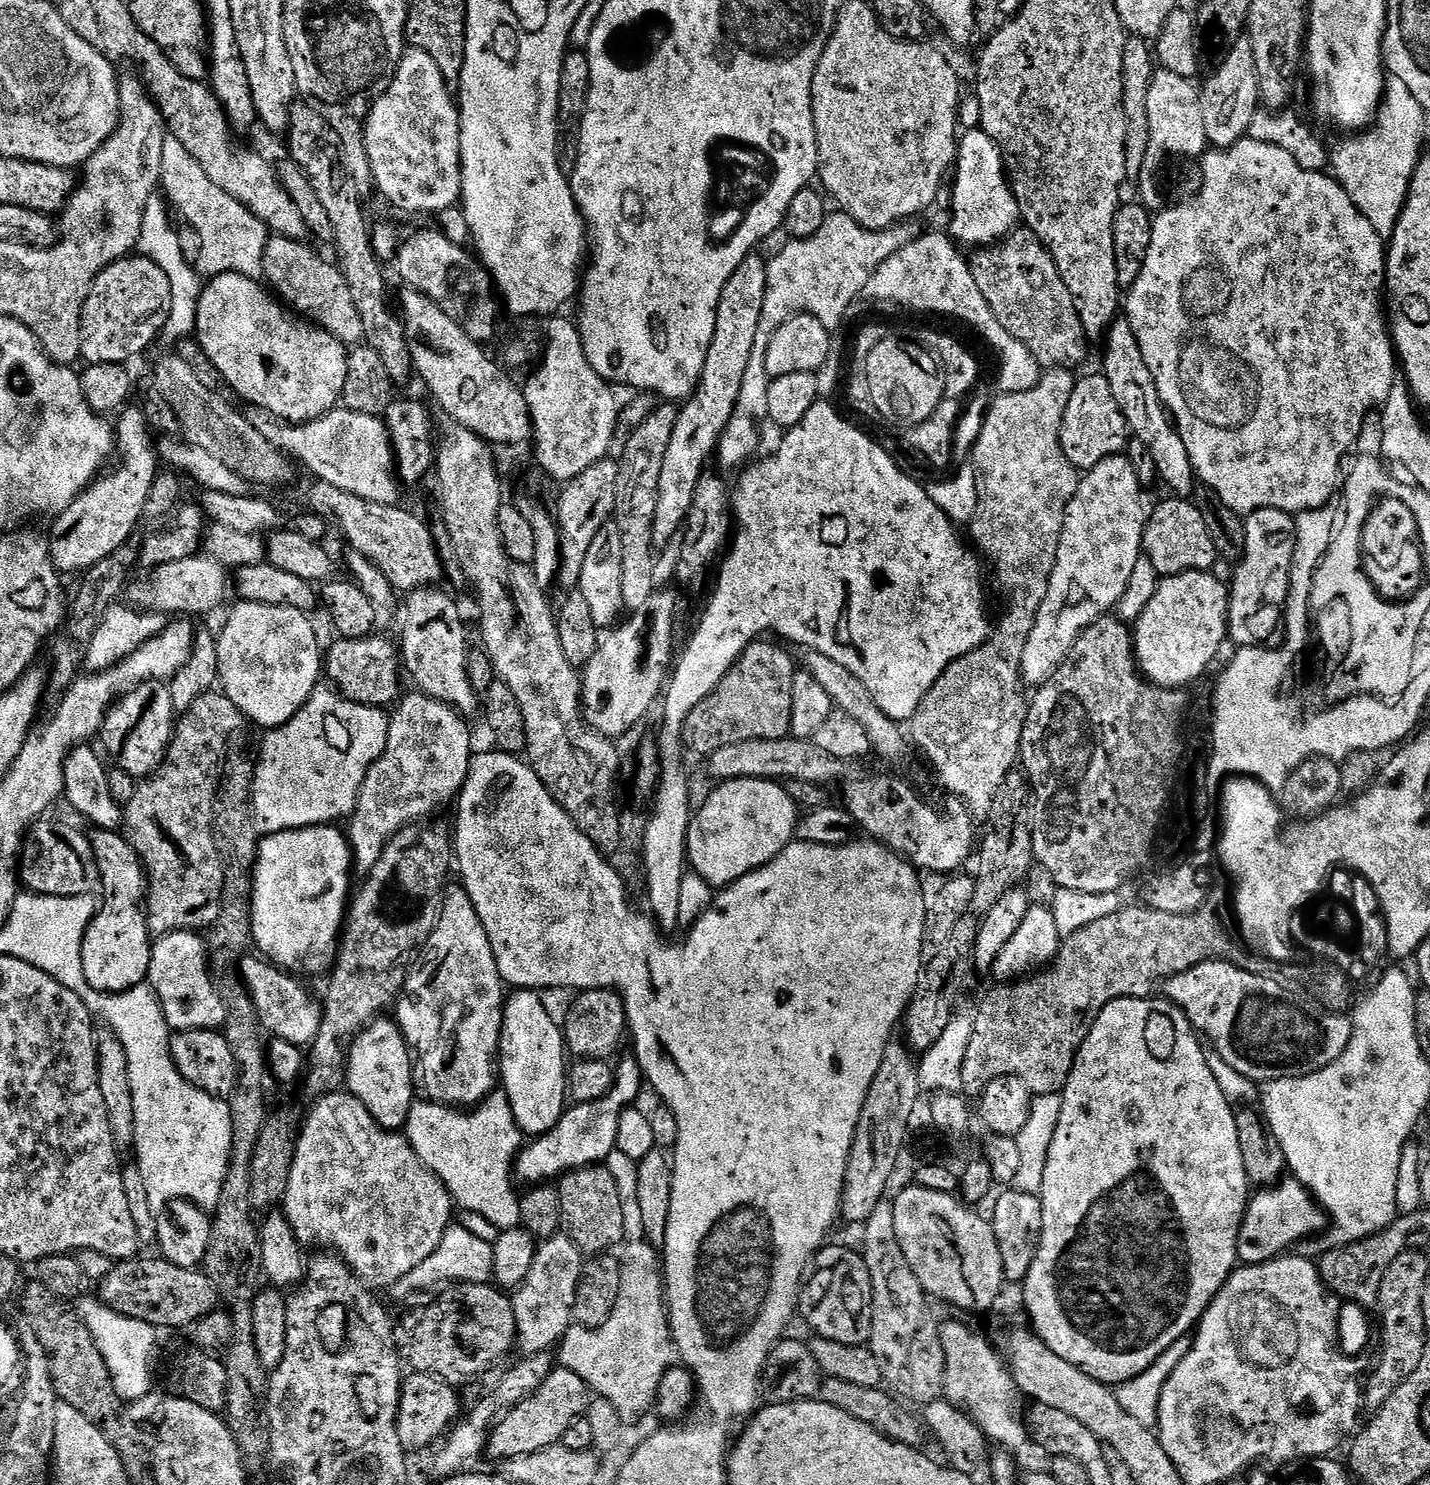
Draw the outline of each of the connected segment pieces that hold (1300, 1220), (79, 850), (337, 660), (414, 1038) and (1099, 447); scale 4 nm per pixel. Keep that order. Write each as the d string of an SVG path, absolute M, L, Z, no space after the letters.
M1295 1178L1281 1179L1271 1187L1261 1187L1256 1193L1244 1209L1244 1221L1240 1223L1238 1234L1236 1255L1244 1264L1264 1264L1267 1260L1274 1260L1287 1253L1291 1244L1299 1245L1312 1238L1315 1232L1320 1232L1323 1228L1325 1231L1324 1209L1316 1203L1311 1192Z
M40 818L27 829L27 836L28 841L23 841L22 855L18 860L18 880L29 893L82 896L89 891L92 880L88 876L97 875L97 866L92 842L87 835L83 836L76 828L51 824L48 818Z
M381 634L363 636L361 640L337 639L332 649L322 656L322 668L332 681L331 687L346 699L354 703L368 704L380 708L389 704L395 705L401 699L400 672L402 676L402 656L397 645L392 644Z
M462 886L449 887L443 893L444 905L440 908L431 945L422 962L413 963L415 975L404 984L404 993L394 1005L395 1023L399 1024L411 1051L418 1080L424 1083L429 1101L449 1106L476 1106L492 1095L498 1084L498 1057L500 1054L500 1031L504 1017L506 985L498 974L498 962L494 950L490 950L490 938L486 938L486 926L474 910L474 902Z
M1103 374L1096 376L1080 376L1074 390L1068 396L1068 405L1060 426L1060 445L1066 458L1077 470L1089 470L1116 453L1125 451L1124 443L1130 438L1130 429L1122 405L1117 400L1115 392L1110 390L1110 382Z

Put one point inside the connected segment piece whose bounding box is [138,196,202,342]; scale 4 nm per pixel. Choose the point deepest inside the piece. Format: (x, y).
(157, 239)

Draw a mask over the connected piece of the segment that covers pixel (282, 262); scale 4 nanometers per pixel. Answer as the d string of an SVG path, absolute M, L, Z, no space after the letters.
M284 236L269 237L263 258L265 281L275 293L297 313L319 324L340 343L357 345L364 337L361 315L350 295L339 267L318 256L307 243L287 239Z

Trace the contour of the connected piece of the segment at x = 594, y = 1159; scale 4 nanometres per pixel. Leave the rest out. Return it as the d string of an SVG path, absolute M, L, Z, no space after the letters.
M635 1055L628 1057L616 1064L615 1080L607 1096L601 1100L590 1101L588 1104L575 1104L565 1111L564 1117L543 1136L537 1136L532 1144L517 1155L514 1172L517 1177L530 1182L548 1182L560 1178L565 1173L575 1172L589 1165L599 1165L607 1161L612 1152L617 1151L616 1139L618 1138L619 1119L625 1108L633 1107L640 1096L640 1087L645 1087L644 1073L640 1071L640 1063Z

